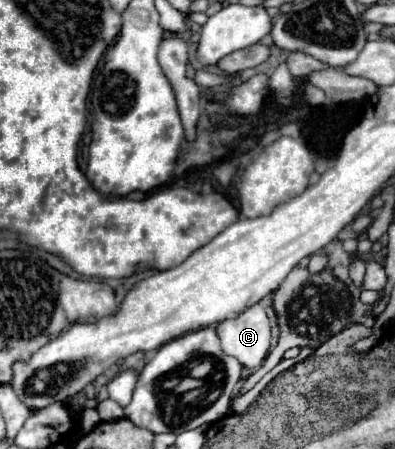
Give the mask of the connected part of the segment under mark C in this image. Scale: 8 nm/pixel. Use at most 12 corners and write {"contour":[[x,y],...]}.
{"contour":[[256,303],[218,323],[224,353],[260,367],[272,327]]}

